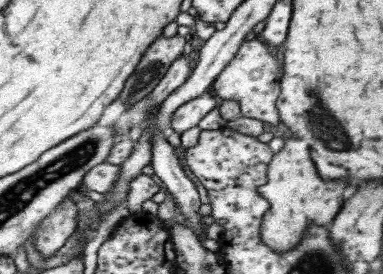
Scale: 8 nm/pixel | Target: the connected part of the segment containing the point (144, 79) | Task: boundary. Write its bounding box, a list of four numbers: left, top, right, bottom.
[119,36,189,104]

